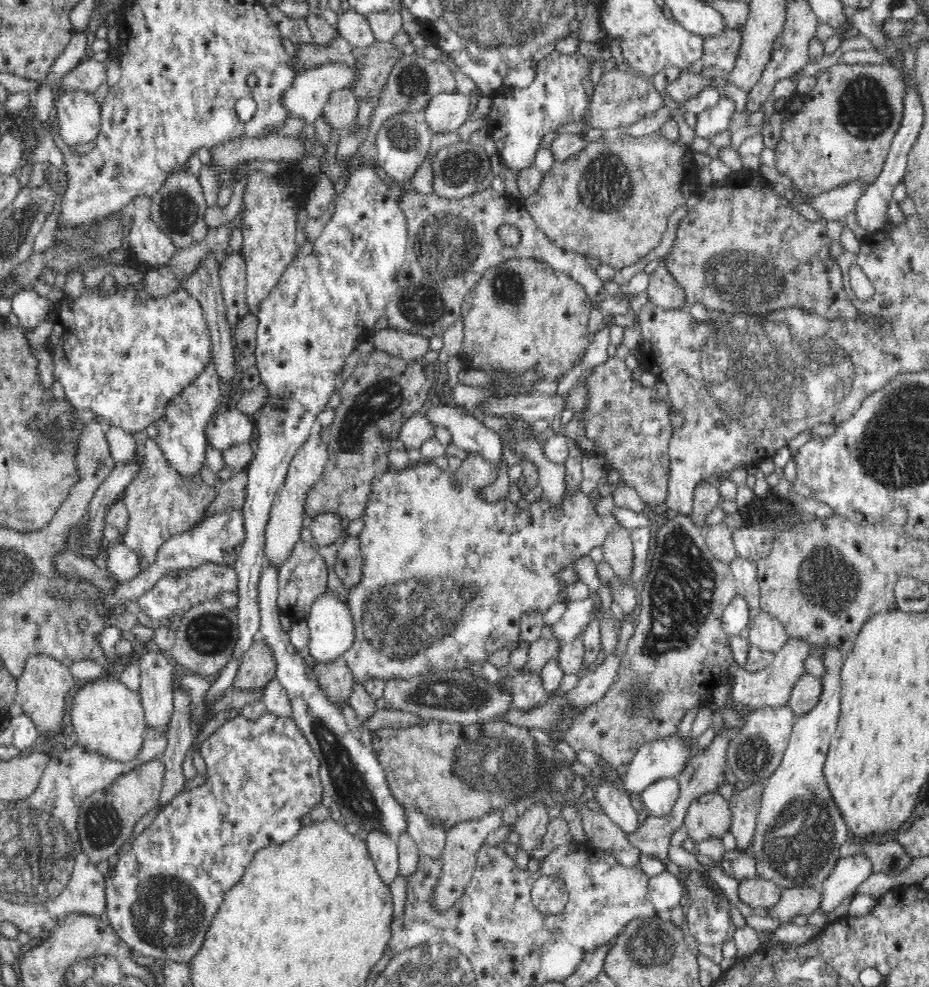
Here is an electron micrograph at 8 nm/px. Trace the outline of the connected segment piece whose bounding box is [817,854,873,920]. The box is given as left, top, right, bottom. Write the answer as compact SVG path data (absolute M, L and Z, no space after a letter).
M864 854L854 858L840 858L829 878L820 886L818 910L825 920L836 908L852 895L873 873L872 864Z

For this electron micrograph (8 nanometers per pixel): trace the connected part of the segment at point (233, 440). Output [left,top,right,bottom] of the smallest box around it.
[205,406,256,455]

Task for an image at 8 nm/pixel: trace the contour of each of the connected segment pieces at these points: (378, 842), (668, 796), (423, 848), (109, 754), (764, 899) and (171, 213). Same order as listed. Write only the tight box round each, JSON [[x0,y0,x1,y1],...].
[[367,832,399,887],[640,778,679,817],[407,809,445,861],[70,680,145,764],[737,878,782,912],[149,170,208,249]]

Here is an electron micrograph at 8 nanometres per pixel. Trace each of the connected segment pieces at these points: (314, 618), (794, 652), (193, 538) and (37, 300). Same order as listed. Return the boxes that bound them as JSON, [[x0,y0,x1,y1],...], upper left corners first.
[[308,590,355,664],[728,638,808,711],[100,510,245,606],[11,287,53,330]]

